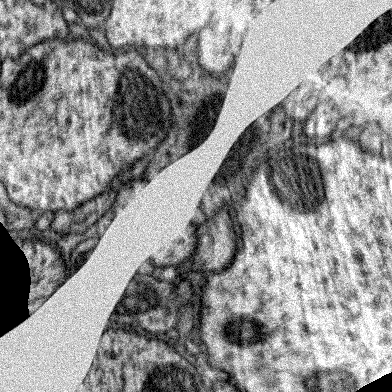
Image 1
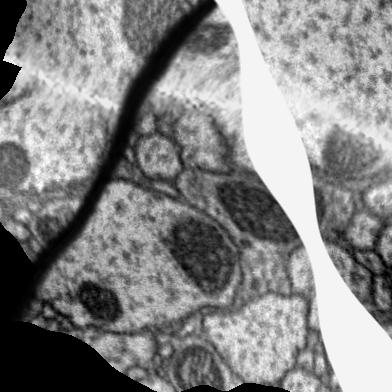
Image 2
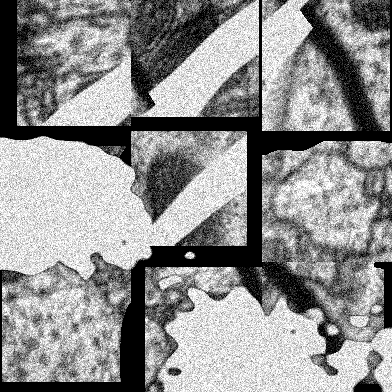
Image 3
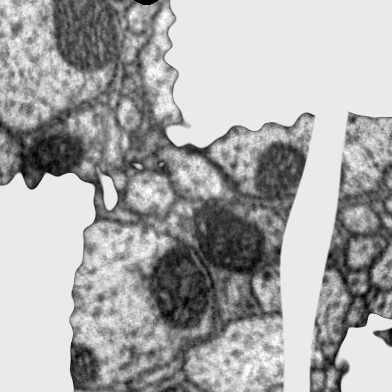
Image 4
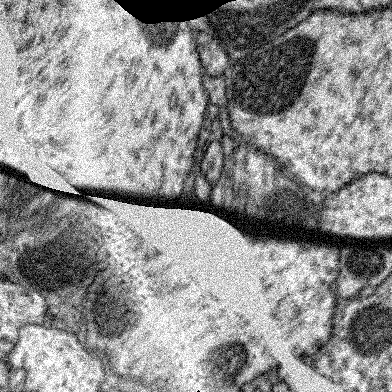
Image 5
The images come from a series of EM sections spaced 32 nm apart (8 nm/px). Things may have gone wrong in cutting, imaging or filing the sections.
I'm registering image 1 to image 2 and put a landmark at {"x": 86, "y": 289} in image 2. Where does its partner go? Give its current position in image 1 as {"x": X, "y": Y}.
{"x": 20, "y": 96}

